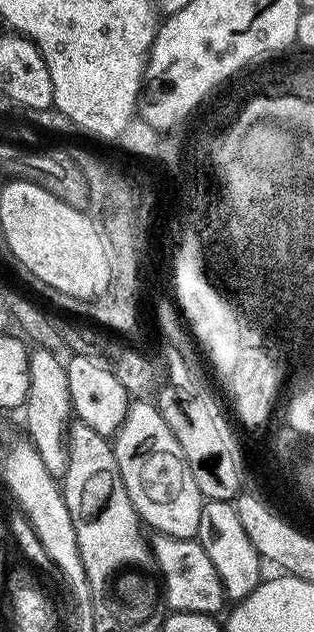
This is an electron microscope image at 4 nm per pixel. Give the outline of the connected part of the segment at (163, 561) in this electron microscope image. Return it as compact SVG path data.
M155 534L152 539L154 560L158 562L160 582L164 588L164 603L171 612L219 614L218 610L228 603L226 591L222 588L216 565L212 565L208 553L198 544L197 538L177 539Z

